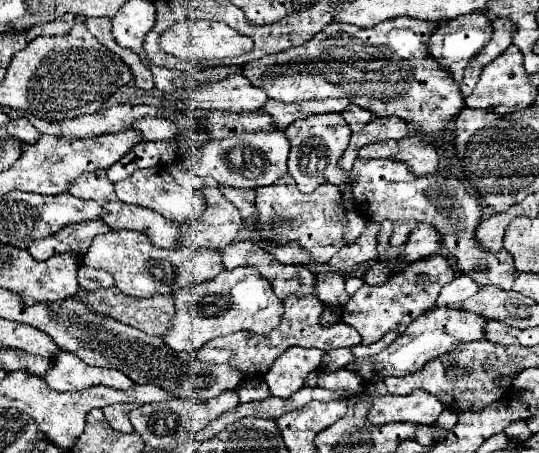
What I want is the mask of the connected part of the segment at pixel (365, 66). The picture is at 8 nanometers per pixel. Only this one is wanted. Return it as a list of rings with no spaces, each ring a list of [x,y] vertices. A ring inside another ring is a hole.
[[[391,18],[373,28],[331,22],[307,44],[241,64],[239,72],[273,100],[297,102],[345,96],[375,116],[403,118],[411,128],[437,140],[465,106],[451,72],[443,70],[427,50],[427,42],[439,24],[415,18]]]

